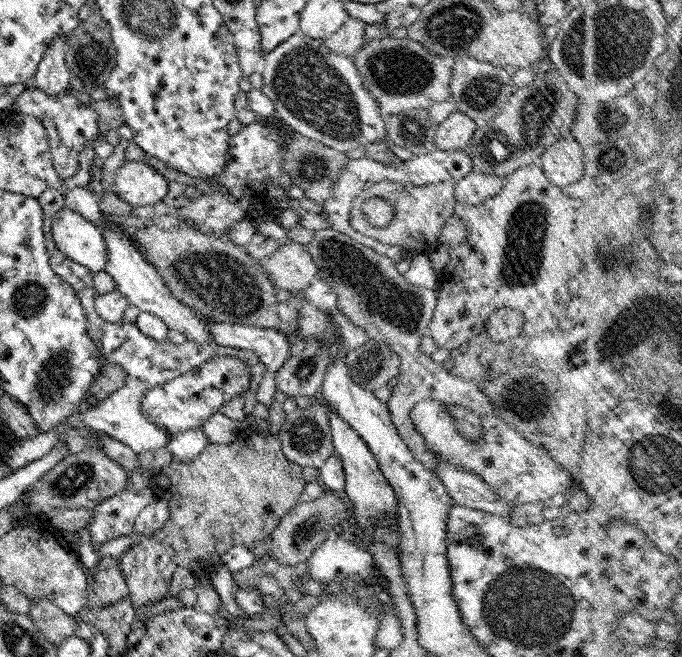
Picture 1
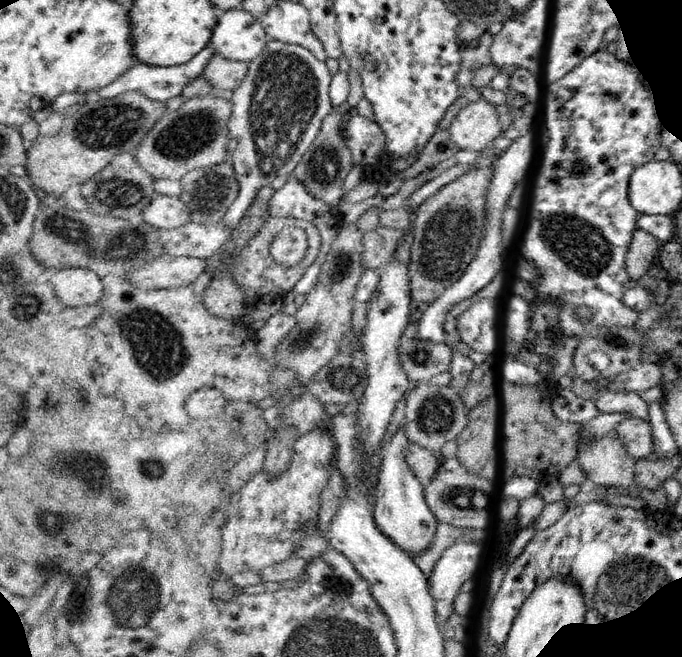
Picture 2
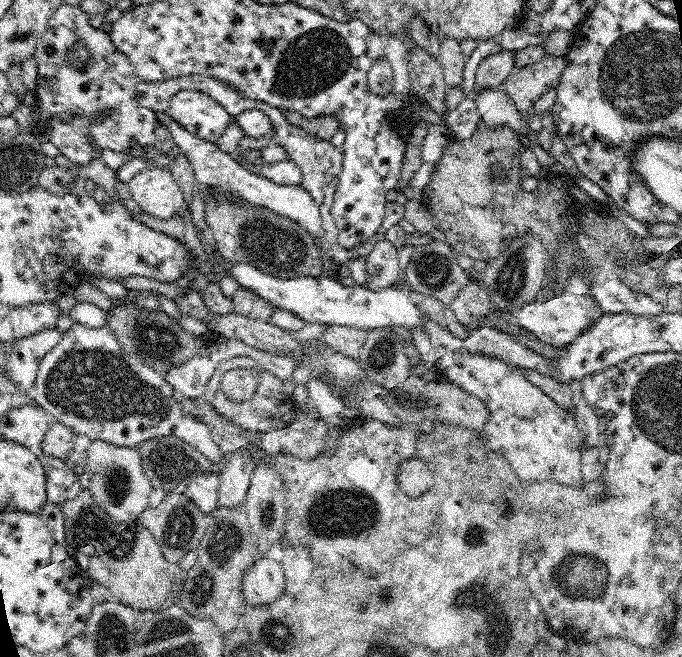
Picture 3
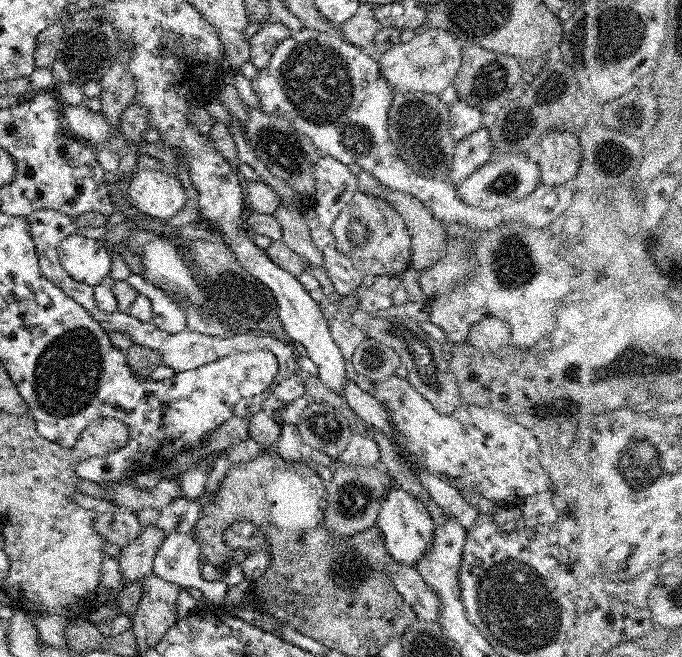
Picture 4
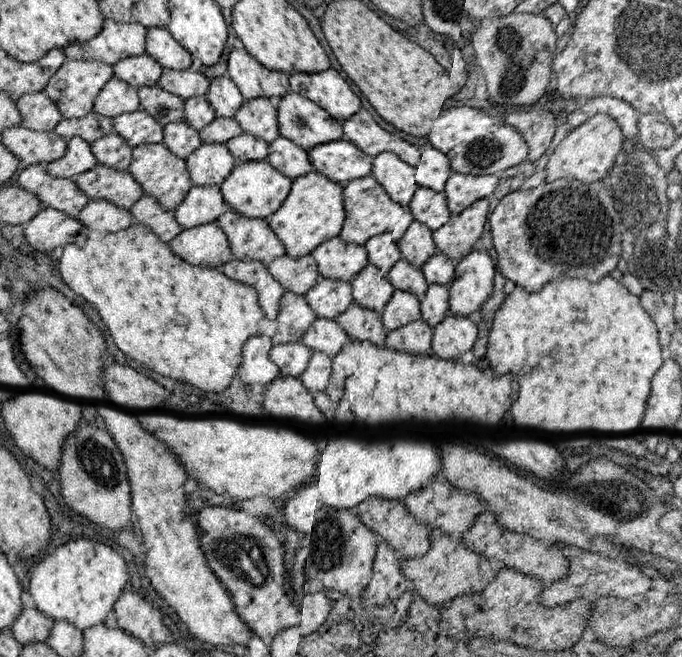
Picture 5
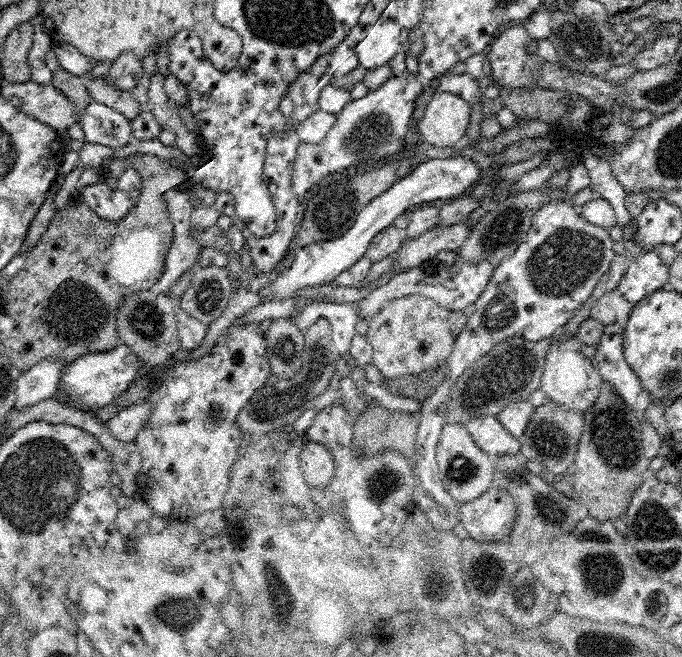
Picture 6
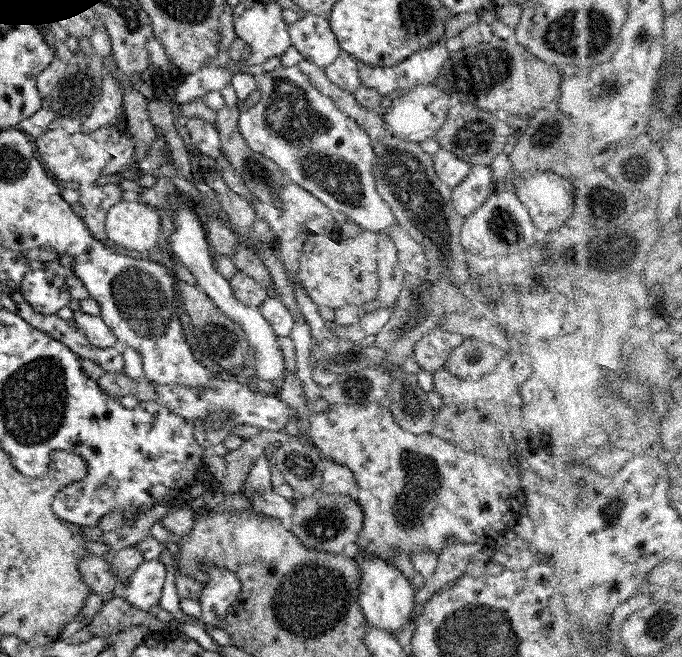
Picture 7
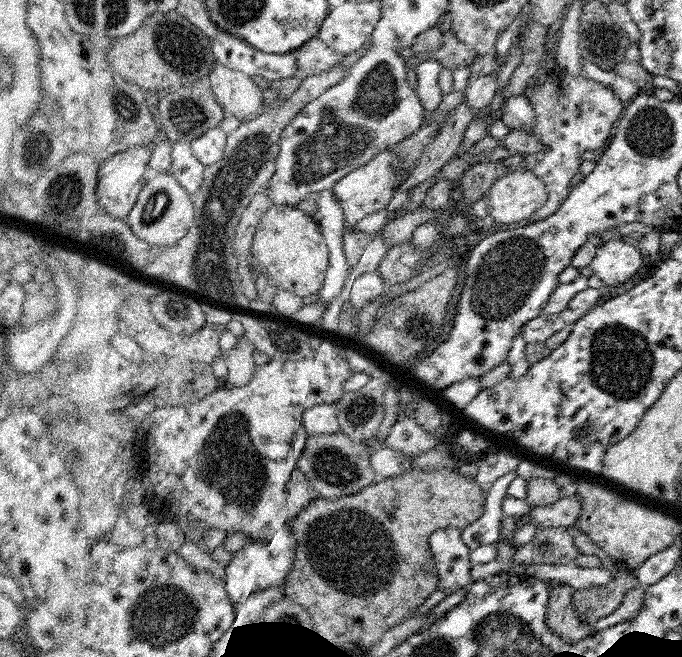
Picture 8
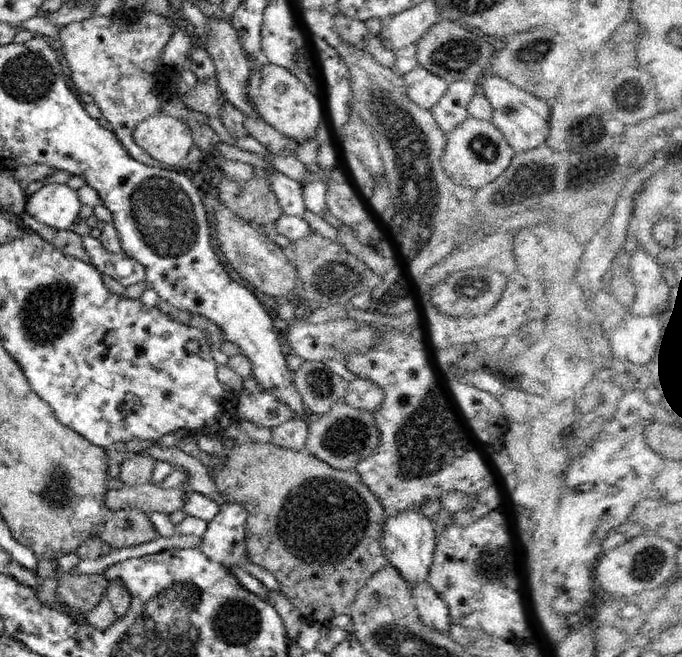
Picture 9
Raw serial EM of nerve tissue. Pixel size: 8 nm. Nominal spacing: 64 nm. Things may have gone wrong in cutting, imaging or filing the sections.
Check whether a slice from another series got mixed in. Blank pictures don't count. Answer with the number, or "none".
5

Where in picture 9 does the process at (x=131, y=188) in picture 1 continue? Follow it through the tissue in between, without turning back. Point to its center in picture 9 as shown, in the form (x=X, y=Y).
(x=164, y=138)

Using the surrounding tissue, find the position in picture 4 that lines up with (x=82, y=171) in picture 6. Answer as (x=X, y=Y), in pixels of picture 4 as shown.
(x=224, y=587)

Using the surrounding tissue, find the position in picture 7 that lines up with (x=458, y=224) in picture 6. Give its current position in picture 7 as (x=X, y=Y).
(x=233, y=214)

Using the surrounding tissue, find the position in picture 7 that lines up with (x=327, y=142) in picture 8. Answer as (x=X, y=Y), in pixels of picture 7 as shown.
(x=328, y=159)

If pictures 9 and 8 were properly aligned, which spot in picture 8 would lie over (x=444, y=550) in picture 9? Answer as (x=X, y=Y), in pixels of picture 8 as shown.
(x=214, y=598)

